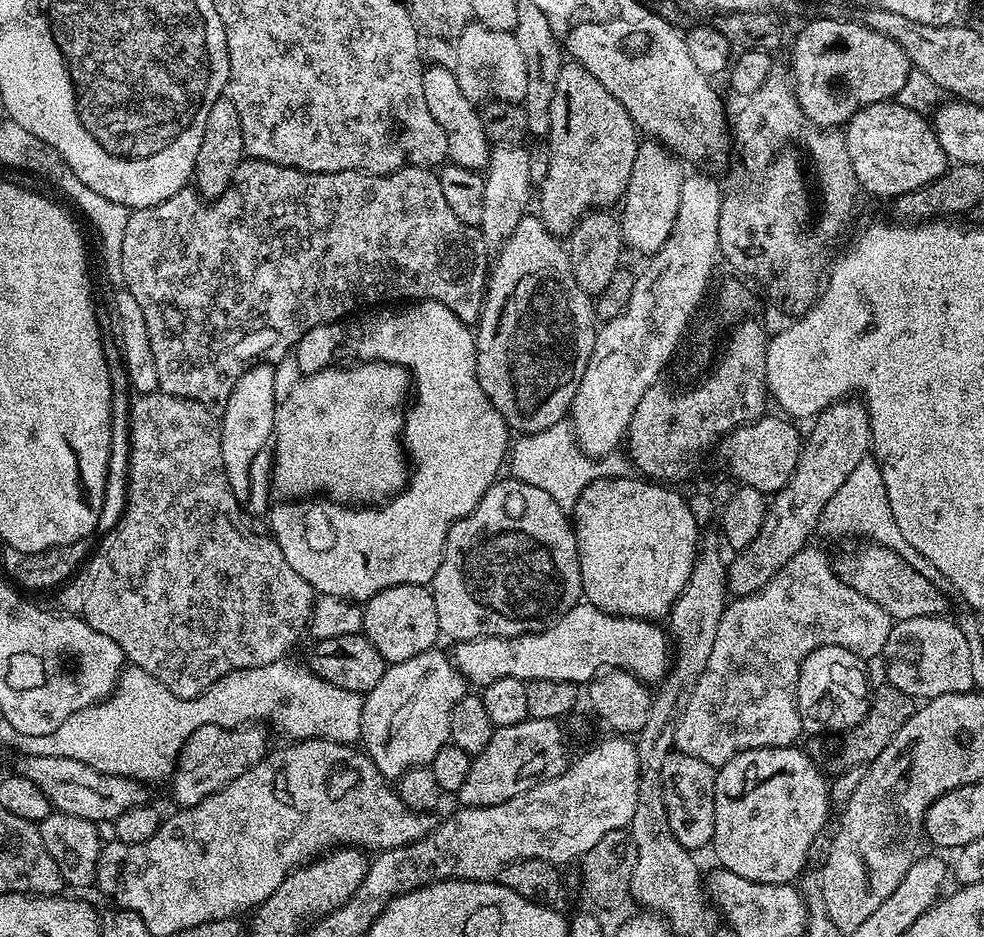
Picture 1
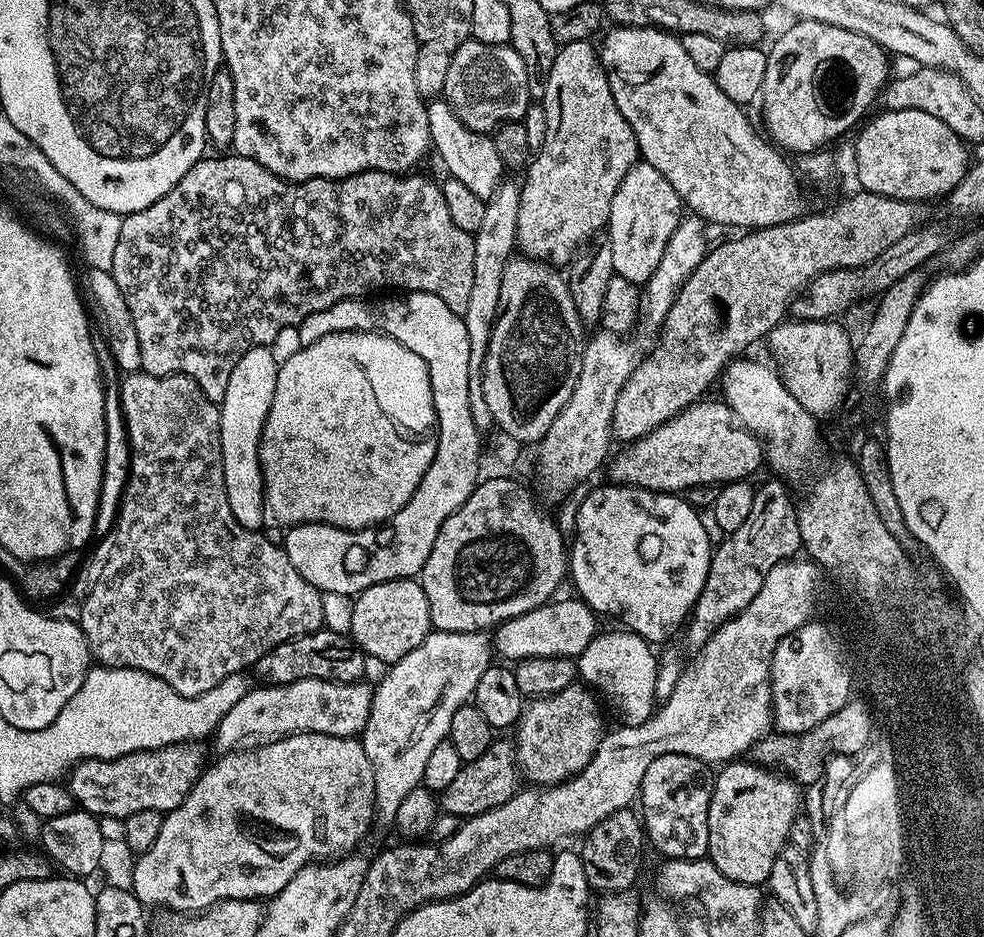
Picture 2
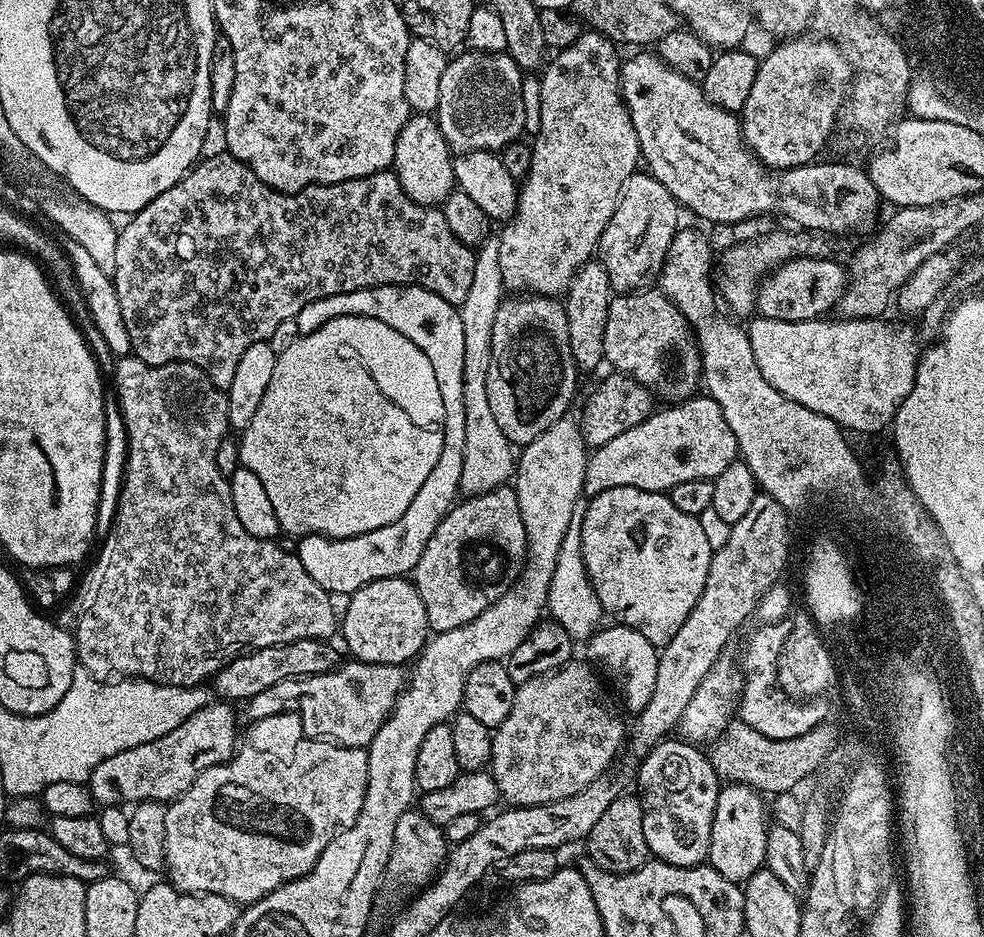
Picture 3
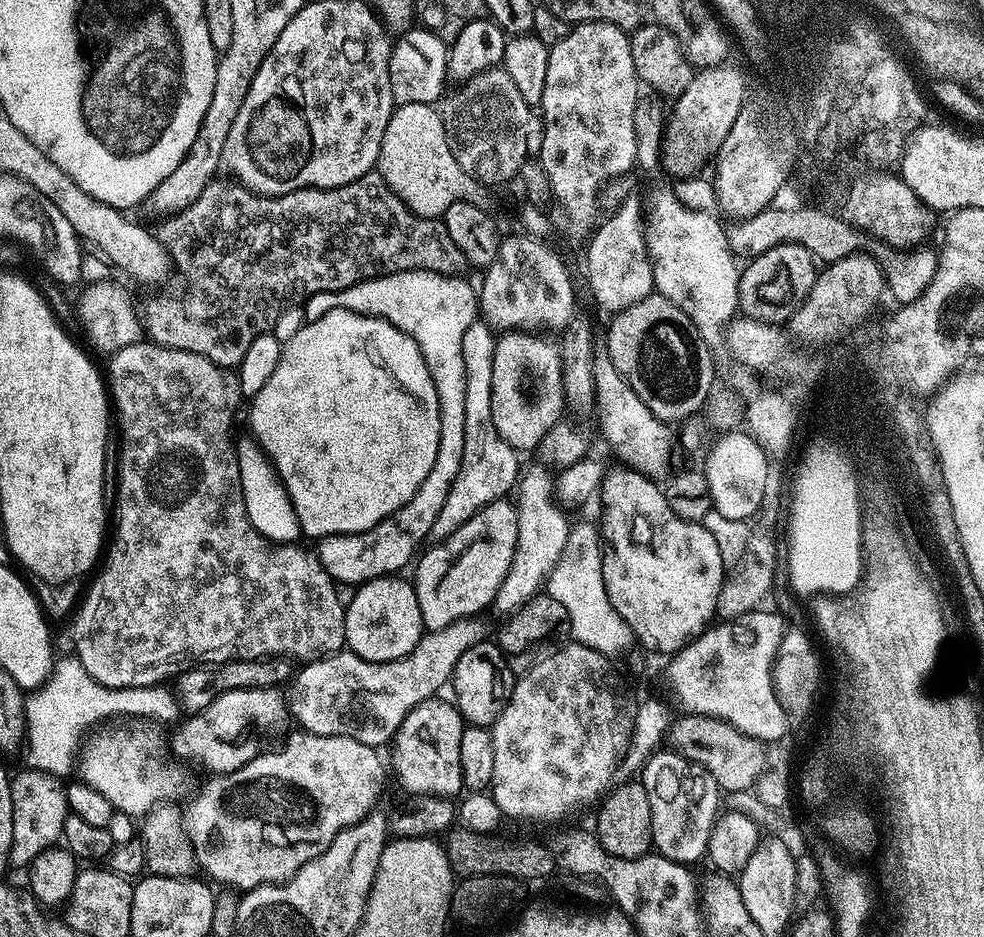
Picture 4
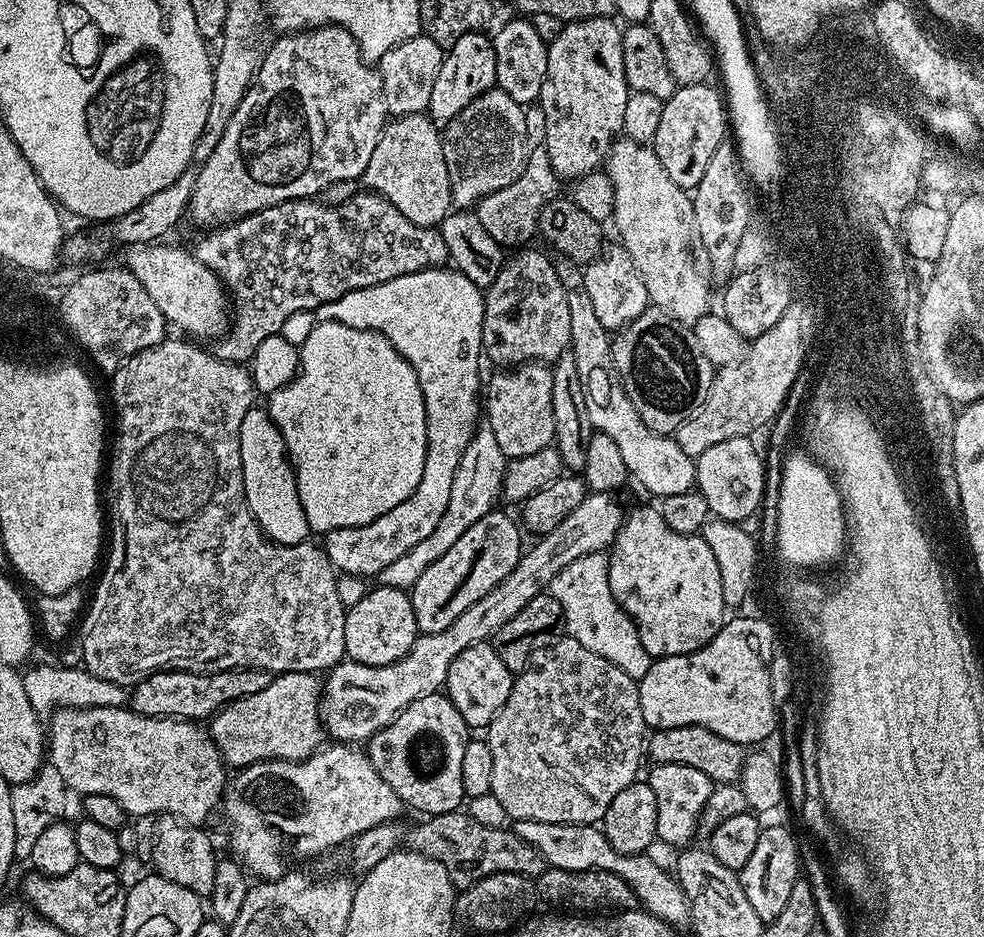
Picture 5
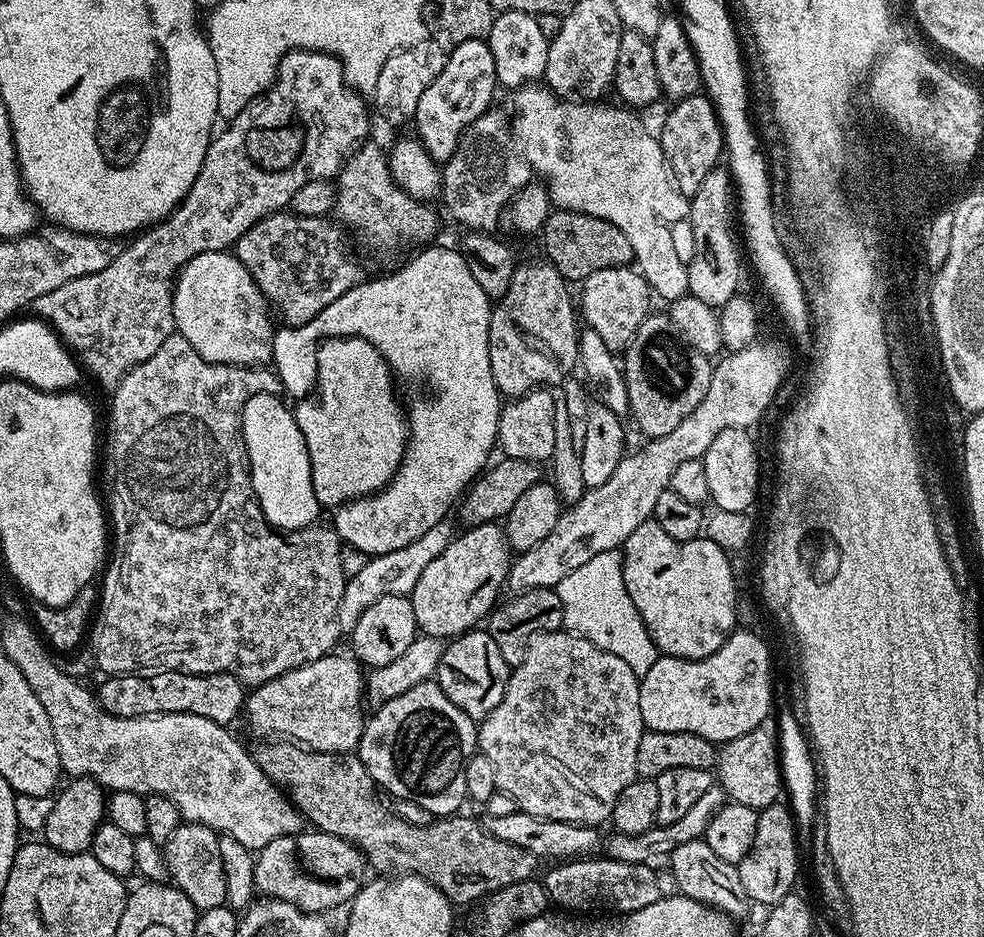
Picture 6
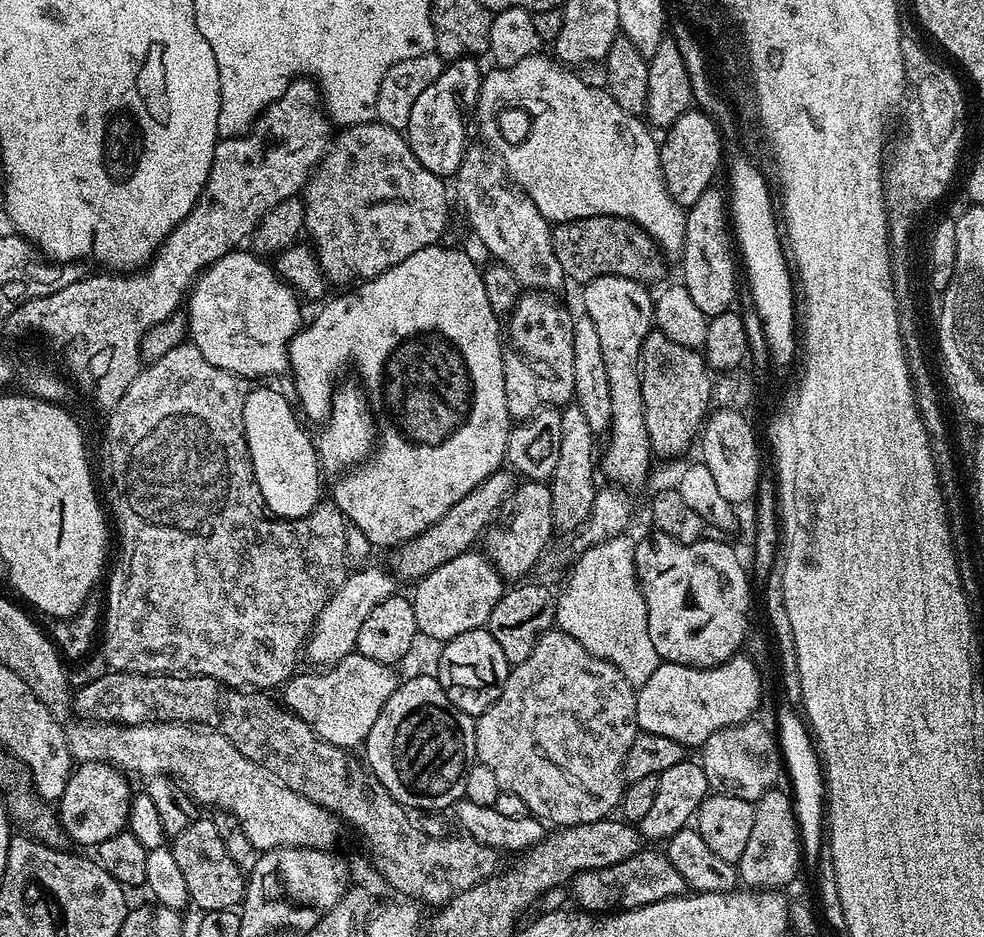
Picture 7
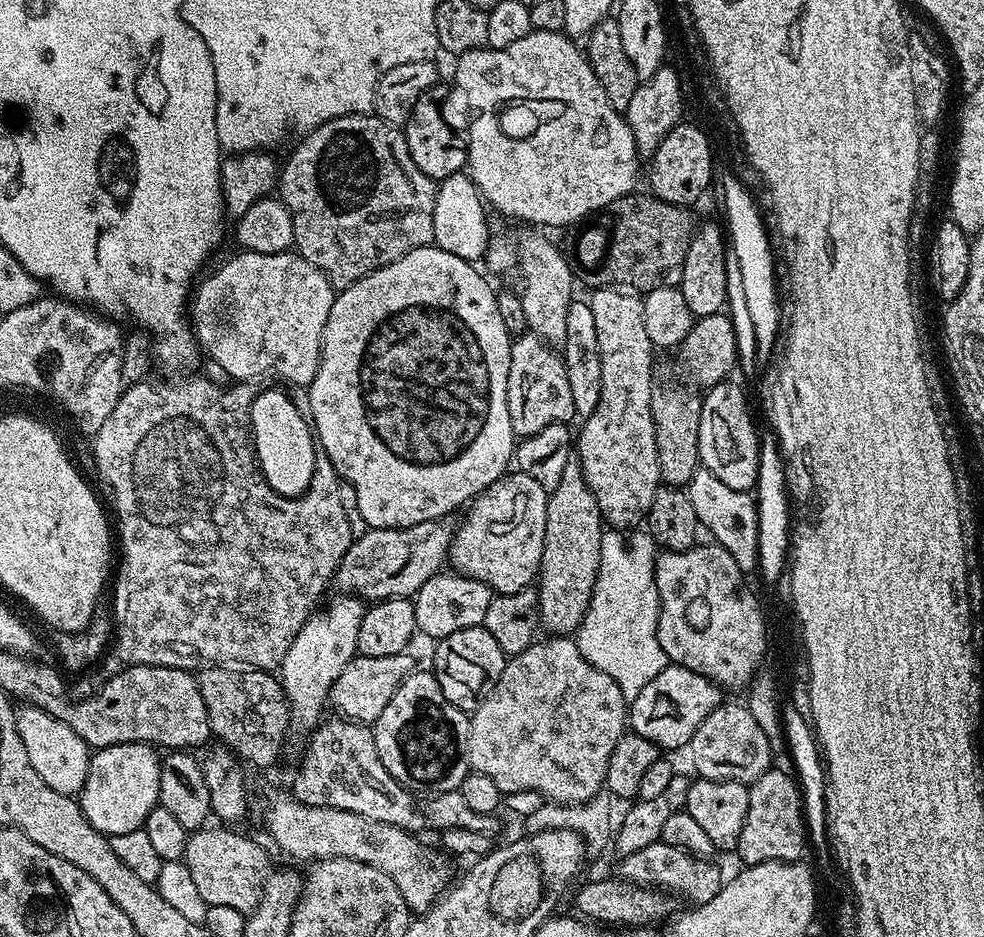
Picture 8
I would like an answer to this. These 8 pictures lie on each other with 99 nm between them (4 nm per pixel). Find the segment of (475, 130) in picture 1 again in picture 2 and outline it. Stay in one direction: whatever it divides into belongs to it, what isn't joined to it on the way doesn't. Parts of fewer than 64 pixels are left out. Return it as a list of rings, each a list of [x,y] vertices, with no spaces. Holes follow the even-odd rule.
[[[442,98],[429,101],[426,106],[427,126],[430,127],[431,147],[449,171],[449,177],[463,182],[474,194],[487,200],[497,186],[503,183],[506,169],[496,151],[493,137],[470,130],[454,114],[448,102]]]

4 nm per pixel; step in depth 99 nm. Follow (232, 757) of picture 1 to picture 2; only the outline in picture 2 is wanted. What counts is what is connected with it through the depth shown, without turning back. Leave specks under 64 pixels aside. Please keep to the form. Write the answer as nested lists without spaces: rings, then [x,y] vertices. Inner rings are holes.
[[[299,680],[289,684],[270,684],[249,687],[246,698],[241,698],[222,718],[216,728],[217,753],[227,754],[239,749],[244,740],[271,742],[298,732],[313,732],[327,736],[359,737],[370,716],[373,685],[365,682],[342,684],[337,680]]]

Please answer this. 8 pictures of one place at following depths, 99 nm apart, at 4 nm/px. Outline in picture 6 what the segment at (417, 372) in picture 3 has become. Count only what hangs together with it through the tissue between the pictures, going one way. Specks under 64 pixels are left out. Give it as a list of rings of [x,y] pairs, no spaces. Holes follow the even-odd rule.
[[[334,336],[325,339],[315,351],[316,350],[316,357],[314,357],[314,363],[316,365],[316,387],[314,389],[314,395],[311,398],[301,399],[299,403],[297,403],[300,405],[295,406],[294,413],[298,429],[302,432],[302,436],[306,442],[306,449],[309,450],[310,474],[313,476],[314,494],[317,495],[321,509],[328,510],[329,508],[329,510],[335,510],[339,508],[341,504],[346,504],[350,500],[360,500],[364,496],[371,496],[389,484],[392,480],[392,475],[400,469],[400,463],[404,457],[404,449],[408,446],[408,422],[401,401],[400,404],[396,401],[398,388],[394,383],[394,373],[382,358],[380,351],[378,351],[373,344],[357,336]]]

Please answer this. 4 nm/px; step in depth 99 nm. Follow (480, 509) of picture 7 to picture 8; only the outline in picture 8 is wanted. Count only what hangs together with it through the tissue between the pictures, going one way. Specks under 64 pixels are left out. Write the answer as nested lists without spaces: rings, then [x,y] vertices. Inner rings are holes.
[[[441,518],[430,522],[418,522],[409,528],[368,528],[361,536],[359,533],[336,570],[334,580],[335,583],[340,583],[339,591],[358,596],[365,602],[415,597],[417,590],[445,567],[454,531],[454,524],[450,521],[451,519]]]

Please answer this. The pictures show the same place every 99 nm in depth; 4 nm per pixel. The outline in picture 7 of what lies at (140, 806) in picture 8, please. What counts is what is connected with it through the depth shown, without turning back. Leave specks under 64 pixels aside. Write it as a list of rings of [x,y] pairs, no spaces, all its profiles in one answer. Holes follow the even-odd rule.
[[[77,763],[58,801],[58,819],[65,837],[71,843],[73,840],[76,844],[95,846],[125,831],[128,808],[132,805],[134,795],[134,788],[128,785],[128,780],[129,777],[113,764]]]

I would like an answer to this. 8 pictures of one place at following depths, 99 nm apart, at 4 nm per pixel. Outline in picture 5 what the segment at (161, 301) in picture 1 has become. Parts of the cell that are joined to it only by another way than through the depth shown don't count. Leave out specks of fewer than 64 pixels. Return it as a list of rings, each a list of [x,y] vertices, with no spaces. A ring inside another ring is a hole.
[[[361,191],[341,204],[319,204],[321,201],[316,198],[287,200],[203,233],[194,254],[207,268],[214,270],[224,284],[234,313],[226,335],[217,343],[221,344],[214,348],[215,355],[233,364],[244,364],[251,361],[256,347],[266,342],[266,338],[283,333],[284,323],[299,312],[311,313],[323,304],[342,298],[342,294],[449,263],[448,247],[439,227],[415,225],[386,197],[376,191]]]

